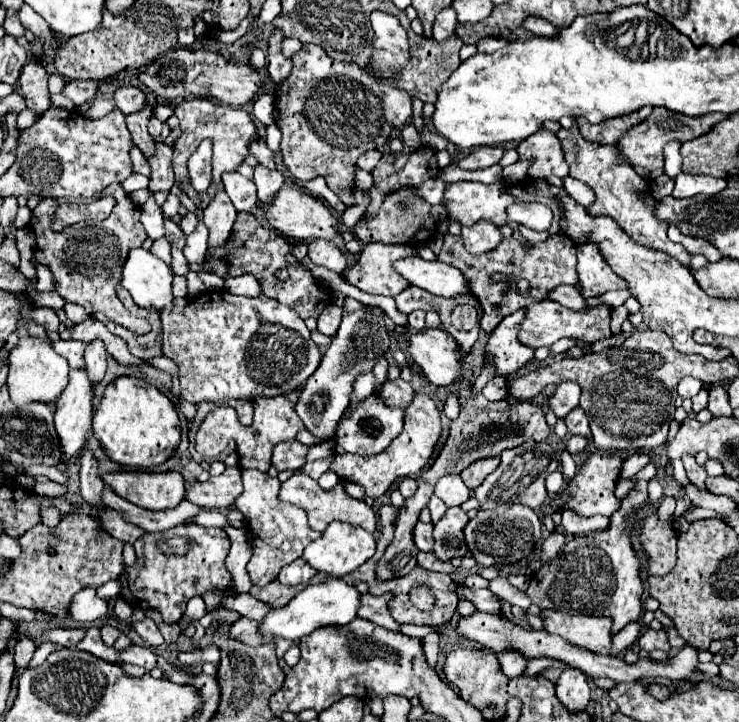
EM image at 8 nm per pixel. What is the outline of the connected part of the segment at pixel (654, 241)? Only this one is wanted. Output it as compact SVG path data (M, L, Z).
M573 123L569 129L559 129L557 137L563 145L563 153L565 153L565 161L569 163L569 175L583 181L585 185L589 185L595 195L597 201L589 207L591 215L609 215L613 217L621 229L639 245L651 247L651 249L659 249L669 253L671 257L675 257L679 263L689 265L691 255L683 249L683 245L669 241L667 237L667 221L659 221L655 217L655 199L649 195L639 195L637 189L649 189L649 183L639 177L631 165L627 165L627 161L619 163L619 155L617 149L611 145L601 145L601 143L591 143L587 139L581 137L577 125Z

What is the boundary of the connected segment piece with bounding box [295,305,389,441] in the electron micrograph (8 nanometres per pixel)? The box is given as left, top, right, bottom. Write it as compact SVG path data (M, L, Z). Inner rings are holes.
M365 305L363 309L353 313L343 311L343 319L337 329L337 335L331 341L331 347L323 355L317 371L307 379L299 401L295 403L295 413L313 437L317 437L319 441L327 441L333 437L333 433L337 431L337 423L349 405L355 377L371 371L375 361L387 353L389 339L385 337L387 329L383 321L383 309Z

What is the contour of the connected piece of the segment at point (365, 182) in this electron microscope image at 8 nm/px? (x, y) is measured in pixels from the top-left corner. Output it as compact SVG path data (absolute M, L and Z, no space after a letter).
M359 167L355 170L355 186L361 190L368 190L373 185L374 180L371 173L366 172Z

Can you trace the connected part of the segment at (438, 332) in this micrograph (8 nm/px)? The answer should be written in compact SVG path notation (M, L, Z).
M423 329L411 333L407 351L421 367L429 383L437 387L449 387L459 379L459 373L463 373L463 359L455 349L455 339L447 337L447 331L443 329Z

